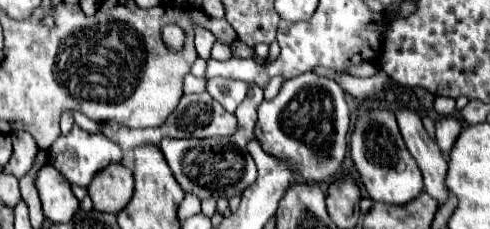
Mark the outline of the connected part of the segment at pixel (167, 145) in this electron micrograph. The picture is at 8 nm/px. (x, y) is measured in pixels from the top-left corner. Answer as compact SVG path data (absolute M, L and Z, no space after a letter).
M251 86L247 98L237 108L237 130L231 136L215 136L205 140L169 140L163 138L159 144L169 168L175 174L175 180L185 192L195 194L199 200L207 200L213 194L223 194L225 198L241 196L251 182L255 182L255 162L247 150L247 144L255 138L257 108L263 102L263 88Z

